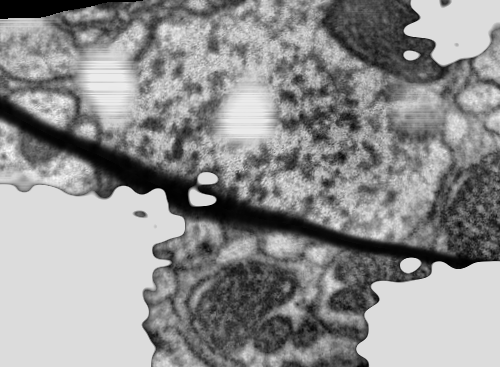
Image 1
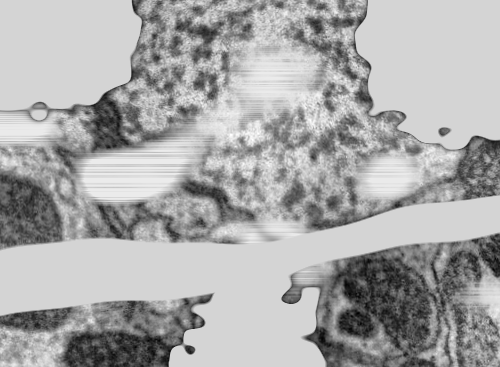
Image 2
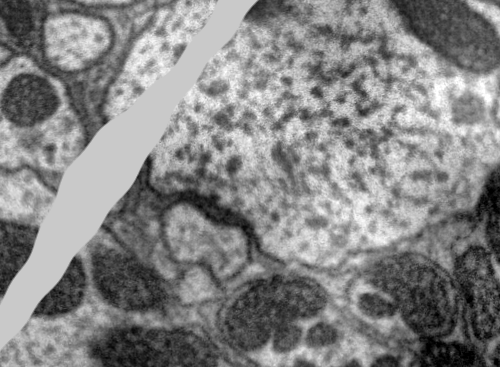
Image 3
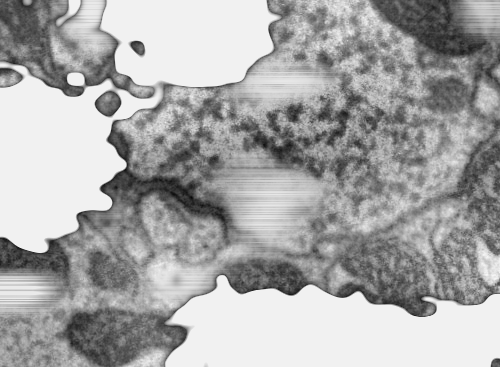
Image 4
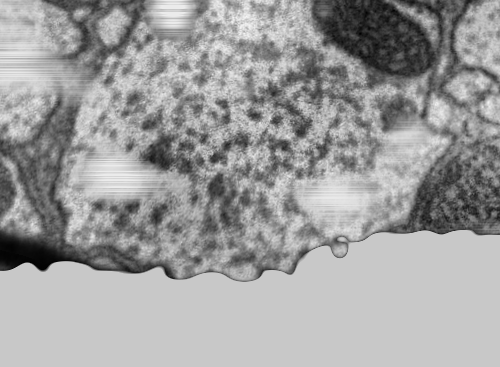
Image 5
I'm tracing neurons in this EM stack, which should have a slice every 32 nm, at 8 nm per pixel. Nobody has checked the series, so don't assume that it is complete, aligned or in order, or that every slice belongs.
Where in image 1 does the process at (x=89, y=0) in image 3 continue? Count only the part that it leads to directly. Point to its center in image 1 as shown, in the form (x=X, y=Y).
(x=29, y=48)

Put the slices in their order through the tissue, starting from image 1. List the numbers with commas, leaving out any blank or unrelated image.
1, 2, 4, 5, 3

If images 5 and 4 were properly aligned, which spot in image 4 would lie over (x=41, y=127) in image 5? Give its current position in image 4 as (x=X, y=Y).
(x=102, y=70)

